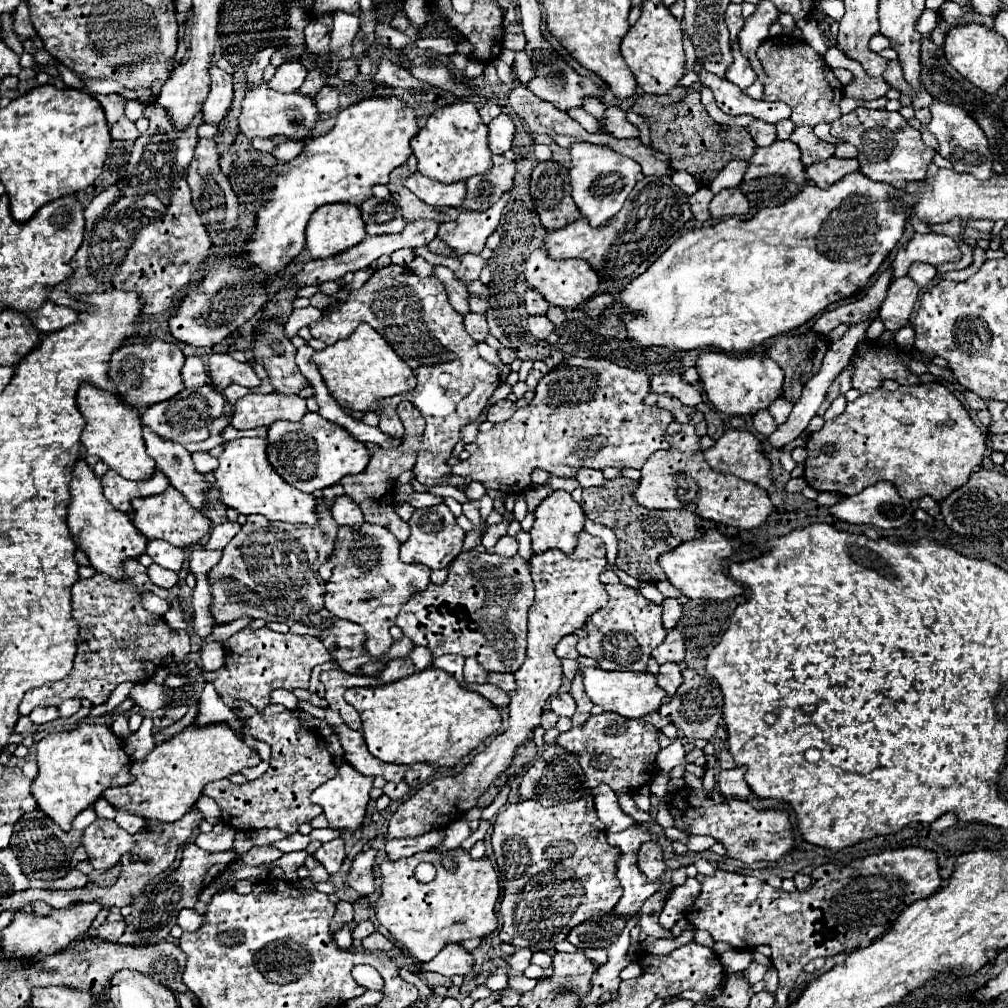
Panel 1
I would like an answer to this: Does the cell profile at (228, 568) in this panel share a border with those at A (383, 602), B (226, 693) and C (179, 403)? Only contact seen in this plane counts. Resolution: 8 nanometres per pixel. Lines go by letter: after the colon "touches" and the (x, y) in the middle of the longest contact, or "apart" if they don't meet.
A: touches (349, 621)
B: touches (316, 637)
C: apart

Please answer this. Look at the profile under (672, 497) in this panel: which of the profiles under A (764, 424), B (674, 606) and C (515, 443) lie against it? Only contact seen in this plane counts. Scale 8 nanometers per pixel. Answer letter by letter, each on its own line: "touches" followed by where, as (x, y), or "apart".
A: apart
B: apart
C: touches (656, 451)

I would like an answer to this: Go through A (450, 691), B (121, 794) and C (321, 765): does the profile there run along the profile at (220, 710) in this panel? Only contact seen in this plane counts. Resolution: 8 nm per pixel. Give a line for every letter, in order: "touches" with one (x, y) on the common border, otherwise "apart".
A: apart
B: touches (215, 723)
C: touches (239, 718)

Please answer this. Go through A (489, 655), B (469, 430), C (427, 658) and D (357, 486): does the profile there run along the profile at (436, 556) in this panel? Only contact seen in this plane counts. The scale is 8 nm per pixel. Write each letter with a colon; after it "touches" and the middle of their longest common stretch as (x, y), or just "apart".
A: touches (454, 559)
B: apart
C: apart
D: touches (409, 532)

